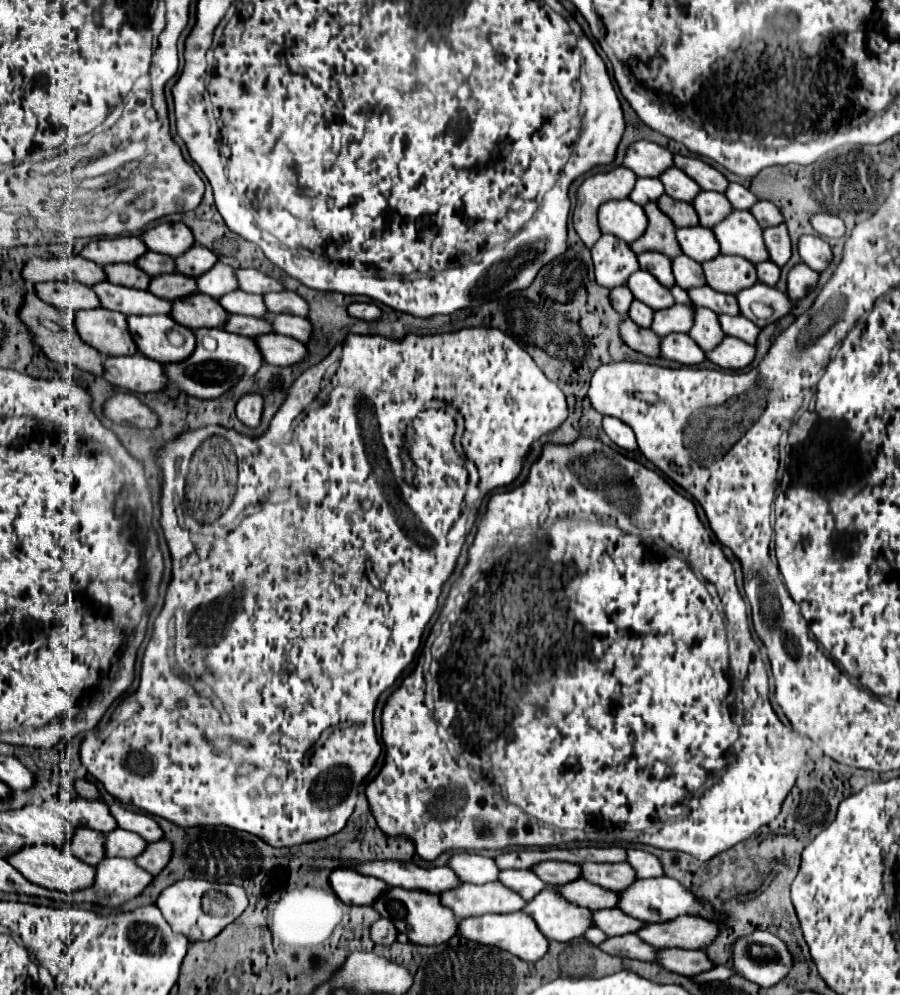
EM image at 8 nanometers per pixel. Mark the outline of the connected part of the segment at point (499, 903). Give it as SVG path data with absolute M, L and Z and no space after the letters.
M500 882L492 884L462 884L456 890L448 890L440 896L442 904L456 912L456 918L484 916L484 914L508 914L524 908L526 900L506 888Z

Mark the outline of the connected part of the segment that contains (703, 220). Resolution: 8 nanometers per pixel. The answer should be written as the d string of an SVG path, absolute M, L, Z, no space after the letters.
M700 192L692 204L700 216L700 224L708 228L714 228L720 220L724 220L724 216L728 216L728 212L732 212L728 198L718 192Z

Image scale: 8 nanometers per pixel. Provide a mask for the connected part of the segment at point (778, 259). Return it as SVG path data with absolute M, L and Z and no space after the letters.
M780 224L780 226L774 226L774 228L766 228L764 230L764 242L766 242L766 248L770 252L772 262L782 268L792 256L792 244L790 244L790 236L788 236L786 224Z

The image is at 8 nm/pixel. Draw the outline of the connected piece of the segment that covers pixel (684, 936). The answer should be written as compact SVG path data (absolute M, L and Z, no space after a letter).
M682 916L664 924L646 924L638 936L656 948L706 950L718 936L714 922L698 916Z

